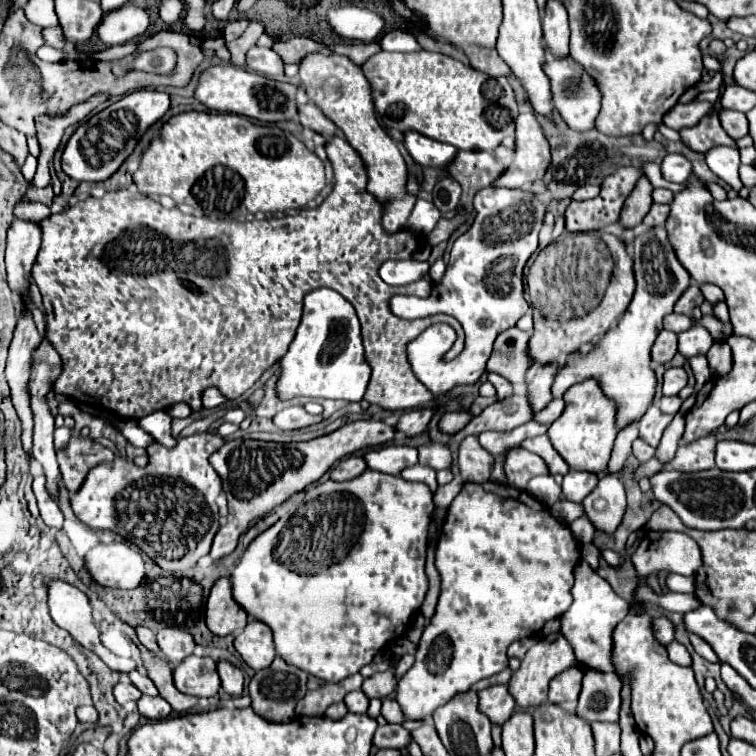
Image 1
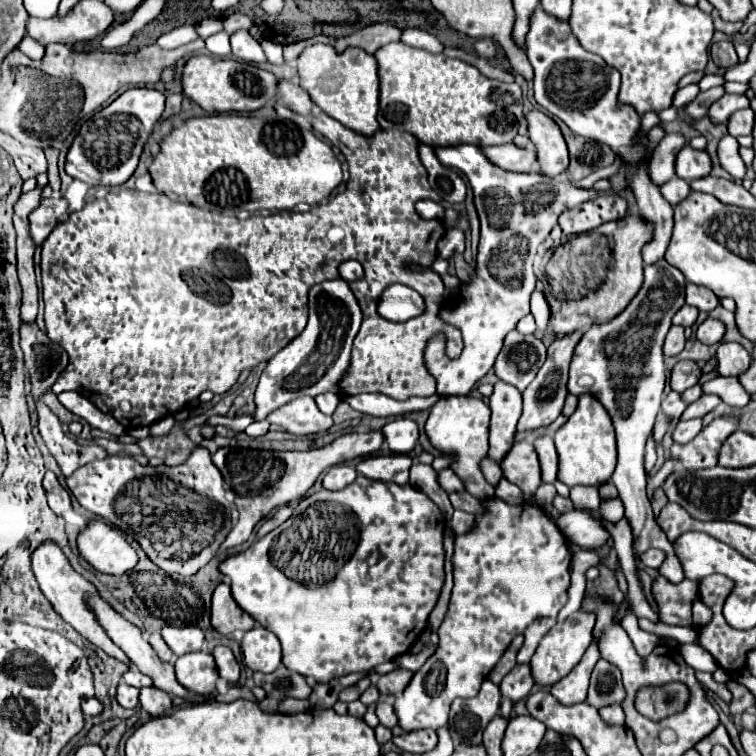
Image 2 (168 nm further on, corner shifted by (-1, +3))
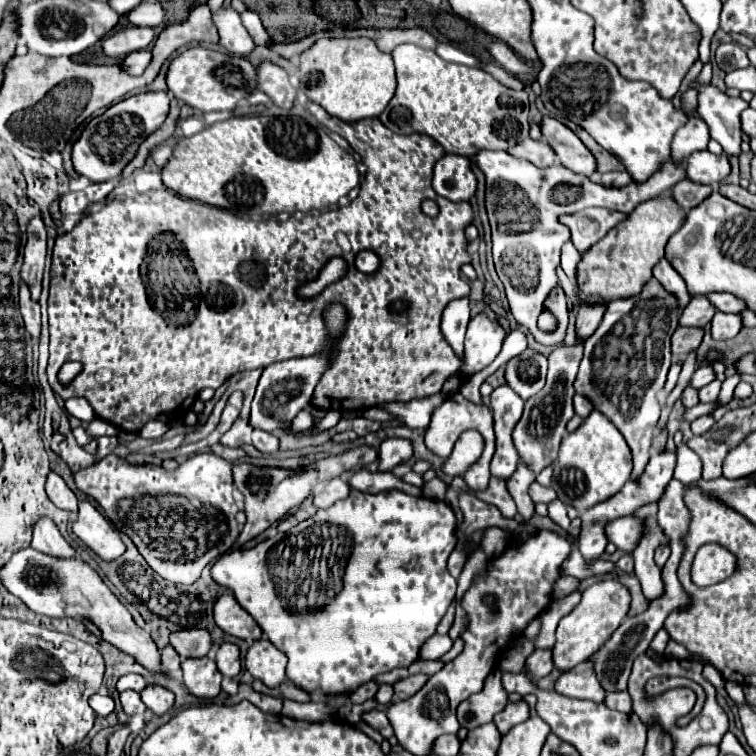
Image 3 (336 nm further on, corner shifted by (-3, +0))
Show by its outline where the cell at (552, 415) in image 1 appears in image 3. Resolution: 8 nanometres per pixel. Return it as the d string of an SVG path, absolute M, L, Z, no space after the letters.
M578 393L574 395L574 411L576 411L576 415L580 415L584 419L584 417L588 417L592 413L592 409L594 409L592 401L588 401L586 397L582 397Z

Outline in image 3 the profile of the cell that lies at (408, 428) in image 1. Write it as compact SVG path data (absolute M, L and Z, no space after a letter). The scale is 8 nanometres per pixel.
M386 439L382 441L380 449L378 449L378 471L392 471L396 465L410 461L412 457L412 445L408 439Z

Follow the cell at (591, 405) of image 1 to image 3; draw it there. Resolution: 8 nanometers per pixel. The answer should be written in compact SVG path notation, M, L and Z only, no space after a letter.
M594 411L574 433L568 433L562 439L552 475L552 489L564 505L570 505L582 513L618 493L630 479L630 473L632 453L622 433L612 425L612 421L602 417L602 413Z

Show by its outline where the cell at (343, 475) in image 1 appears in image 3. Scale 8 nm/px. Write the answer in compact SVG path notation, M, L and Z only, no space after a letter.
M340 477L320 485L316 491L314 491L314 507L318 509L326 509L330 505L334 505L336 501L340 499L346 499L350 493L350 487L346 485L346 481L342 481Z

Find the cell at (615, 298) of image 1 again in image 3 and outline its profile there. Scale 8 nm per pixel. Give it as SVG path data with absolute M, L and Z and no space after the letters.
M668 193L666 197L654 197L640 203L620 225L616 225L590 253L584 253L584 261L578 267L578 293L586 293L586 301L614 301L632 297L652 277L652 267L664 257L668 239L682 227L686 211Z

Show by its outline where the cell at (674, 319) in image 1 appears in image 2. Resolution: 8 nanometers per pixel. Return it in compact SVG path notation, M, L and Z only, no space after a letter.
M682 306L676 314L674 314L674 318L672 318L672 324L678 324L678 326L692 326L694 322L696 322L696 318L698 318L698 310L696 308L692 308L692 306Z

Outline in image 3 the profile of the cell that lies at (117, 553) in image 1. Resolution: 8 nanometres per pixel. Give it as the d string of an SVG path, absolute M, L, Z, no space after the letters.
M90 501L80 503L72 531L104 561L118 559L126 549L114 525Z

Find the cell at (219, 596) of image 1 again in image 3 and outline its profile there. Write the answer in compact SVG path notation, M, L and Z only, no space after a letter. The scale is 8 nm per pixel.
M224 593L218 597L214 605L214 621L224 633L246 639L250 643L262 637L262 629L254 625L252 617L238 605L236 597L230 593Z

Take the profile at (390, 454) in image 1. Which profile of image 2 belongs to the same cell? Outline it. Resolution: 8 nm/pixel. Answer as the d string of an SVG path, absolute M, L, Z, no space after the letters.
M390 454L390 456L368 456L356 464L356 470L372 480L384 480L384 482L408 482L408 470L410 470L412 458L408 454Z

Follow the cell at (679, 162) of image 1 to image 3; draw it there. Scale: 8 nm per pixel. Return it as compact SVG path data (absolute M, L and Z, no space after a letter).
M710 151L692 153L686 159L688 179L696 183L722 183L730 175L730 161L726 155L712 155Z

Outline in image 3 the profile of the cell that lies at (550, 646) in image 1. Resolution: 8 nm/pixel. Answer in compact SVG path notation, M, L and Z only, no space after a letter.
M604 579L594 585L590 585L582 597L594 597L594 601L580 601L558 625L556 629L556 645L552 649L554 655L554 667L560 671L568 671L574 665L586 661L590 655L594 655L620 627L622 619L630 611L630 591L626 585L622 585L618 579Z

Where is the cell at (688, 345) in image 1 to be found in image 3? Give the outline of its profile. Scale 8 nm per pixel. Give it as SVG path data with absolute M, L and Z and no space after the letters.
M718 311L712 319L712 337L716 341L728 341L736 337L740 329L742 329L742 315Z

